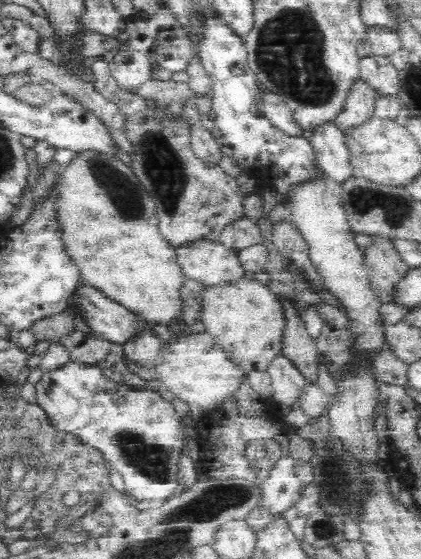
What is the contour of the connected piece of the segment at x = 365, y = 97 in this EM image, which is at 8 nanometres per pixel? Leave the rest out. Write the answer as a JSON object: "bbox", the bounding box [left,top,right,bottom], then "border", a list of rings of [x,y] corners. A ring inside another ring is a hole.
{"bbox":[332,75,375,131],"border":[[[359,75],[352,81],[346,91],[341,111],[332,120],[343,131],[352,125],[364,123],[364,119],[372,117],[375,111],[375,89],[372,89]]]}

